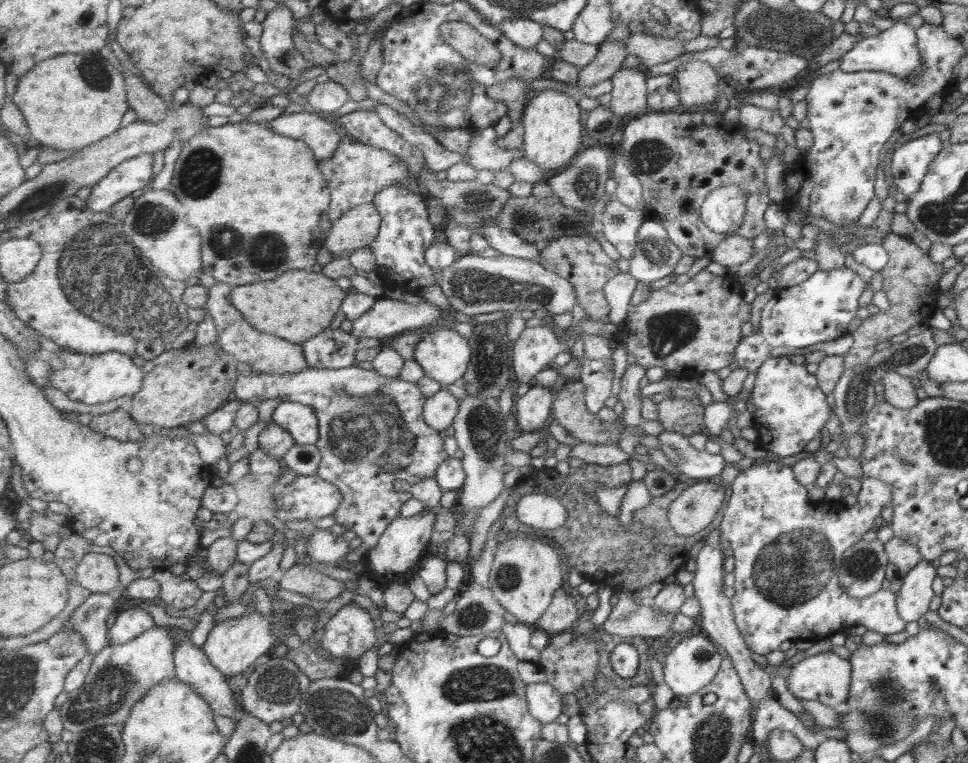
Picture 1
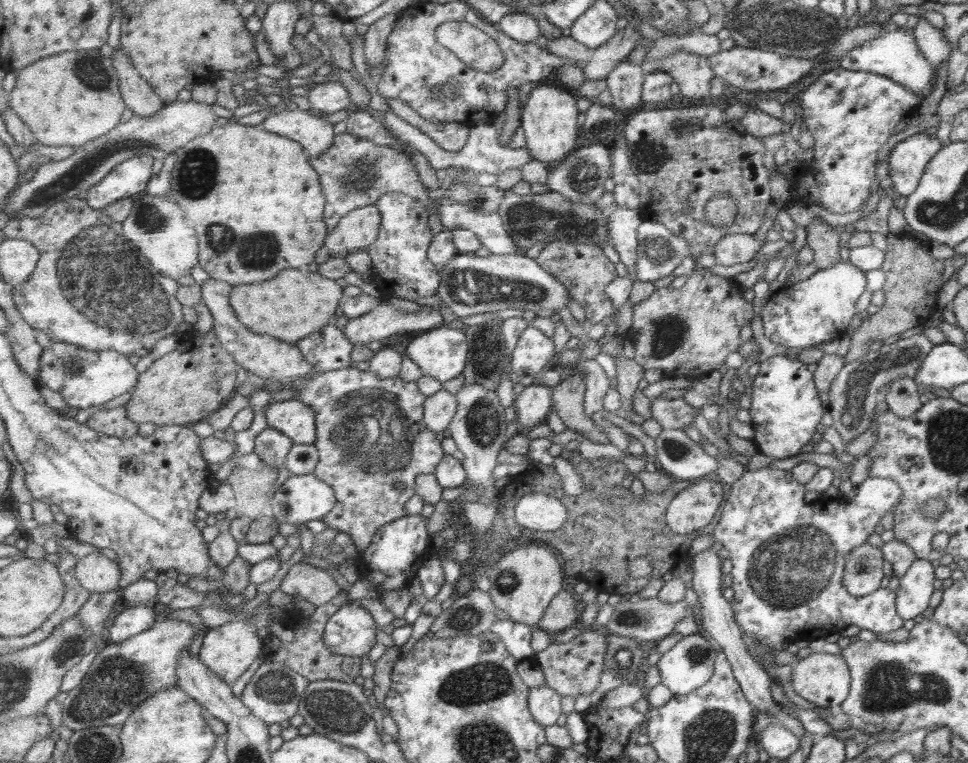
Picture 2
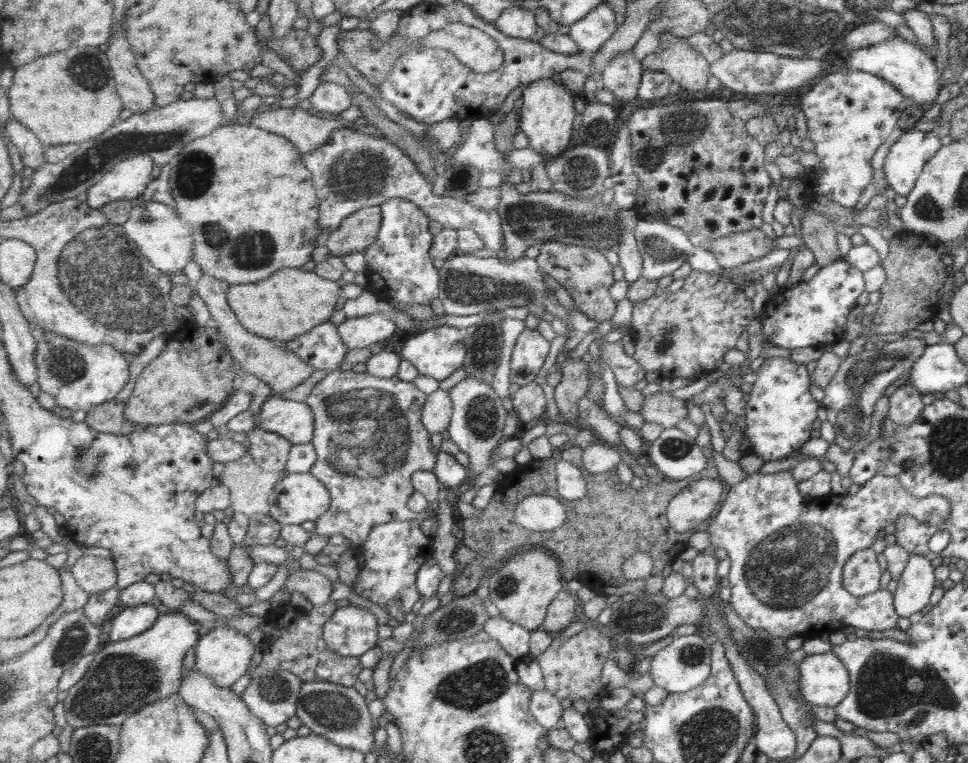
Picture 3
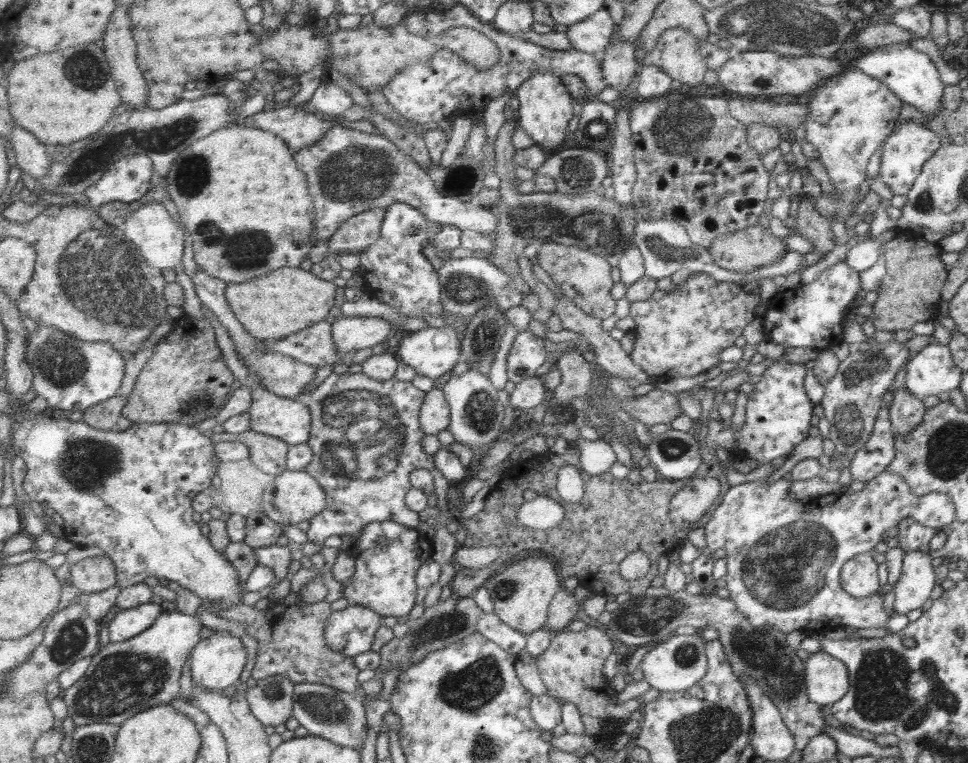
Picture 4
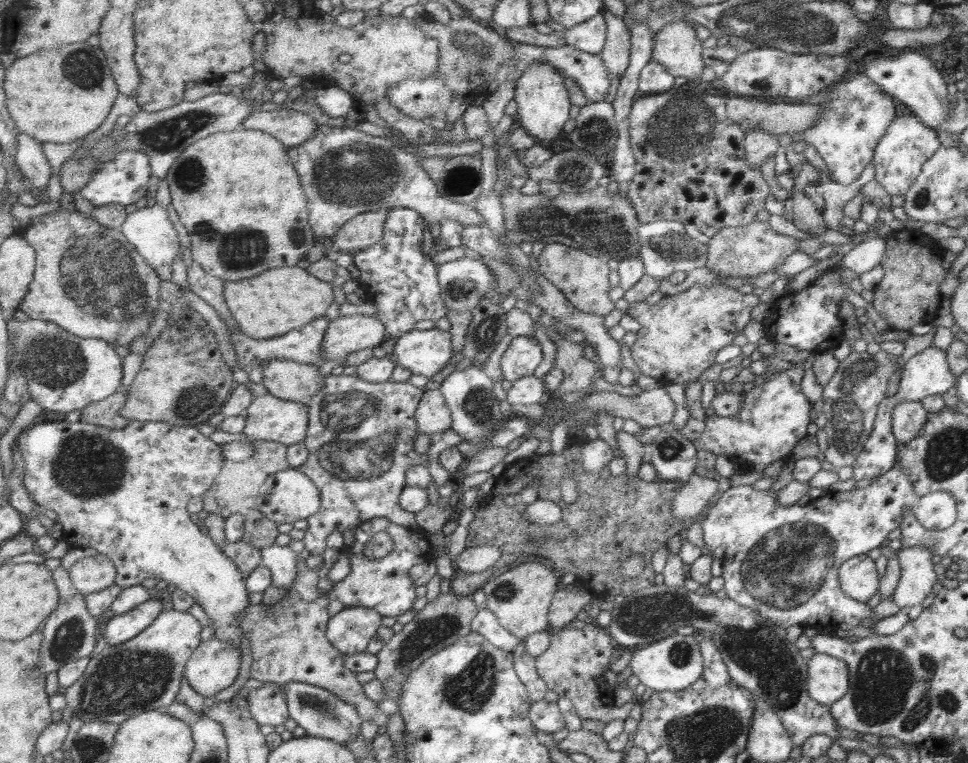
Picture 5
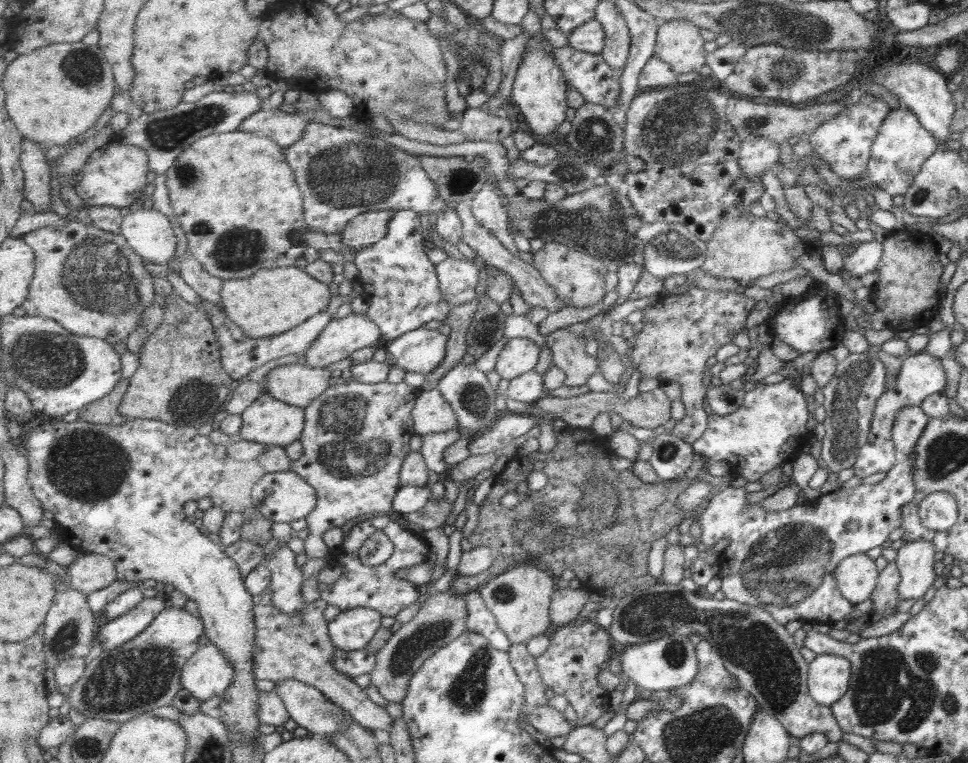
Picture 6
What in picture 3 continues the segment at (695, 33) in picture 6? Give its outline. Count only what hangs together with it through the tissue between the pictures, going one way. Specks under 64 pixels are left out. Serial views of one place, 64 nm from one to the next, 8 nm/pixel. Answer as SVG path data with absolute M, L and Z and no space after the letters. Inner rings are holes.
M669 32L663 33L660 46L654 53L649 52L642 64L645 69L669 73L674 82L688 94L705 90L709 76L707 62L689 46L687 37L679 38Z

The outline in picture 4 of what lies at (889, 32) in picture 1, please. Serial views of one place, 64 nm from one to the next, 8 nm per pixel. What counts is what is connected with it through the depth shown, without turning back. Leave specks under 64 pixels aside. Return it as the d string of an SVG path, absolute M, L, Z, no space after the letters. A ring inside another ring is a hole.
M899 43L887 46L880 46L863 52L861 56L851 61L851 66L867 76L877 79L904 104L914 106L922 113L924 118L929 120L939 113L941 108L943 83L939 80L937 70L927 55L909 47L908 43Z

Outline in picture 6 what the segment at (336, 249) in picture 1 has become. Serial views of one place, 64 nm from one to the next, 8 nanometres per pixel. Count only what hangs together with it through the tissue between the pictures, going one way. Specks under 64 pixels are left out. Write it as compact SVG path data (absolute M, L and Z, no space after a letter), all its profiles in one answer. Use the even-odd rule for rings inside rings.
M381 210L357 216L343 230L343 244L355 251L377 244L387 235L389 222L394 215L393 210Z

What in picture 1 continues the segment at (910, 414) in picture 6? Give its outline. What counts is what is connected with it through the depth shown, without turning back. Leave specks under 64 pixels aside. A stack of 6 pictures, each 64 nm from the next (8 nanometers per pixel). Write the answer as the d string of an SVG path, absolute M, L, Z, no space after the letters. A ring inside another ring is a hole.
M893 371L881 373L883 383L883 397L890 405L899 409L910 409L915 405L919 392L911 386L909 378Z

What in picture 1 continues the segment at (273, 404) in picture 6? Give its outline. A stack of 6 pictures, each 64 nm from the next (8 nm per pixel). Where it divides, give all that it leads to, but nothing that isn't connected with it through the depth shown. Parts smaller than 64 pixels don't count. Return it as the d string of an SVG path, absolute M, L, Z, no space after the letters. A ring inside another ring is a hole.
M279 402L270 422L289 430L299 444L319 442L319 418L315 409L305 403Z

